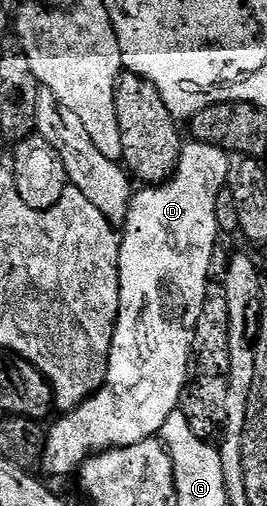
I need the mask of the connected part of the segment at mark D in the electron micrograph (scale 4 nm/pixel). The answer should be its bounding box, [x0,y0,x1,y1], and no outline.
[40,142,230,476]

